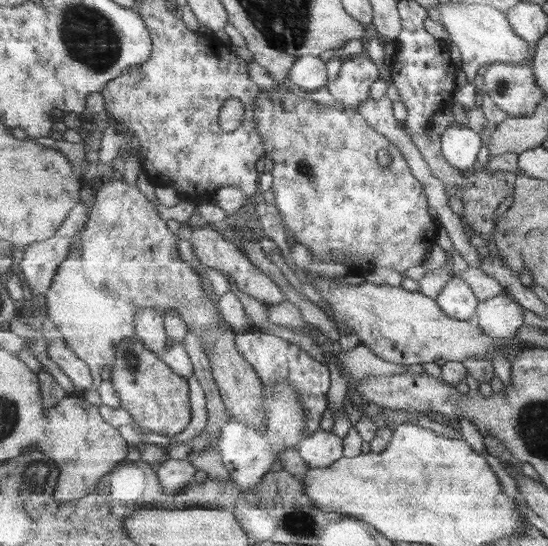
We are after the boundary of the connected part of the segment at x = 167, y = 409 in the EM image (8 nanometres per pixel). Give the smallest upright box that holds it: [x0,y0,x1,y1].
[111,335,192,438]

